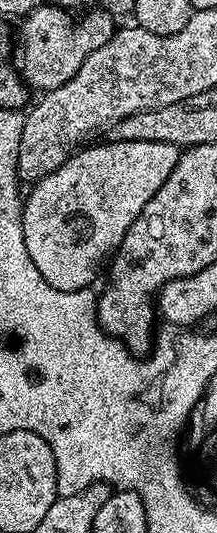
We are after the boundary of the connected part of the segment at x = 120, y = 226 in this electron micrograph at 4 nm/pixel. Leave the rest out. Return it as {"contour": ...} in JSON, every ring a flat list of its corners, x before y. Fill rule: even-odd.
{"contour":[[114,139,108,140,108,142,108,145,88,144,70,154,67,162,61,167,57,167,57,171,45,175,45,179,34,182,30,186,31,194,28,197,26,194,23,201,23,242,29,251,29,259,33,259,33,267,37,267,37,271,41,271,45,283,49,283,49,287,53,287,57,291,77,291,88,288,92,284,90,281,98,275,99,268,102,265,104,268,105,262,112,256,113,250,119,246,121,239,125,239,125,231,129,231,129,227,133,227,133,219,137,219,137,215,141,215,141,211,145,211,145,203,149,203,149,199,153,199,153,195,157,195,157,191,161,191,161,183,165,183,165,179,169,179,169,171,173,171,173,167,177,167,177,159,181,152,180,146,165,143,141,143,140,141,116,141]]}

